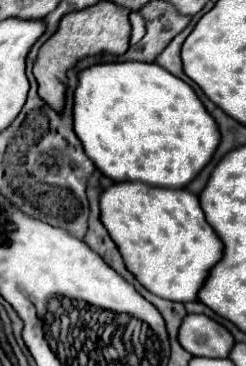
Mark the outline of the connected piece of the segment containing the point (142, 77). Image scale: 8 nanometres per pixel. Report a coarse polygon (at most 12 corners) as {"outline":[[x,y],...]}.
{"outline":[[157,64],[77,74],[73,128],[113,182],[185,188],[219,130]]}

